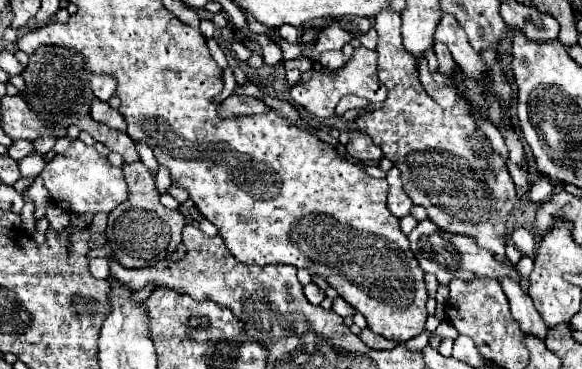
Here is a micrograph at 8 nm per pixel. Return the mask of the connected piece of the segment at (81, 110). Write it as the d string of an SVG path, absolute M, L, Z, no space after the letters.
M61 46L37 48L37 52L33 56L29 56L29 64L23 72L23 78L27 84L27 92L23 94L25 102L37 112L37 116L41 120L45 120L47 128L53 128L53 126L67 128L67 126L75 124L75 126L79 126L79 130L89 132L97 142L105 144L111 152L121 154L125 162L139 160L135 144L127 134L121 134L105 124L99 124L89 116L89 102L93 100L93 94L89 90L91 74L87 70L83 70L81 64L83 64L83 60L79 58L79 54L75 50L61 48Z

